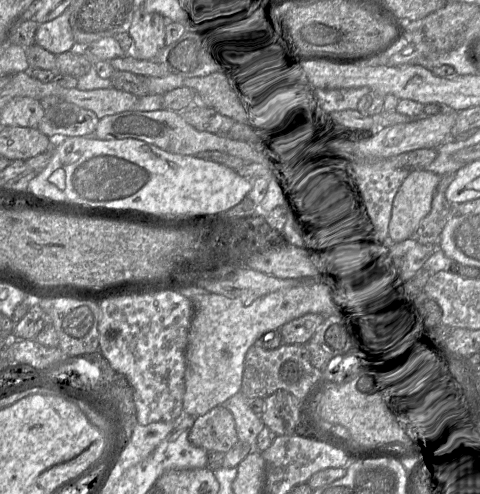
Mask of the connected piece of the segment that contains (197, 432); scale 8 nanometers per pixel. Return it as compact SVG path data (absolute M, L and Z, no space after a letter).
M221 405L198 416L188 439L193 446L207 452L227 453L239 441L232 413Z

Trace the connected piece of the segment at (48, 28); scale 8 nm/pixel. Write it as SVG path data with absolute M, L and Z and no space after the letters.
M71 5L57 18L39 25L35 44L59 55L74 48L76 41L70 25Z

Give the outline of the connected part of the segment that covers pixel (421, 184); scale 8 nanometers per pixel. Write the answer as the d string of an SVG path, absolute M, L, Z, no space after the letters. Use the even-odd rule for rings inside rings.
M425 169L411 170L393 199L386 224L387 240L396 243L413 238L418 225L431 210L440 179Z

